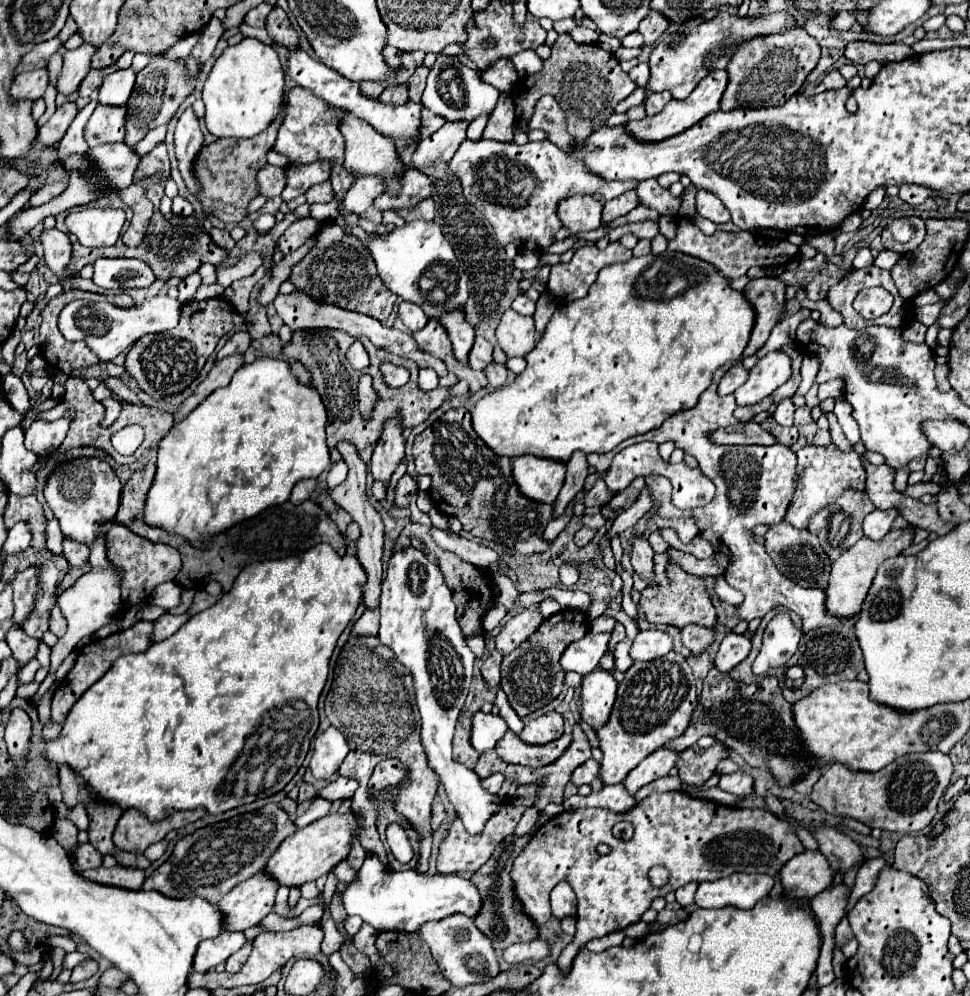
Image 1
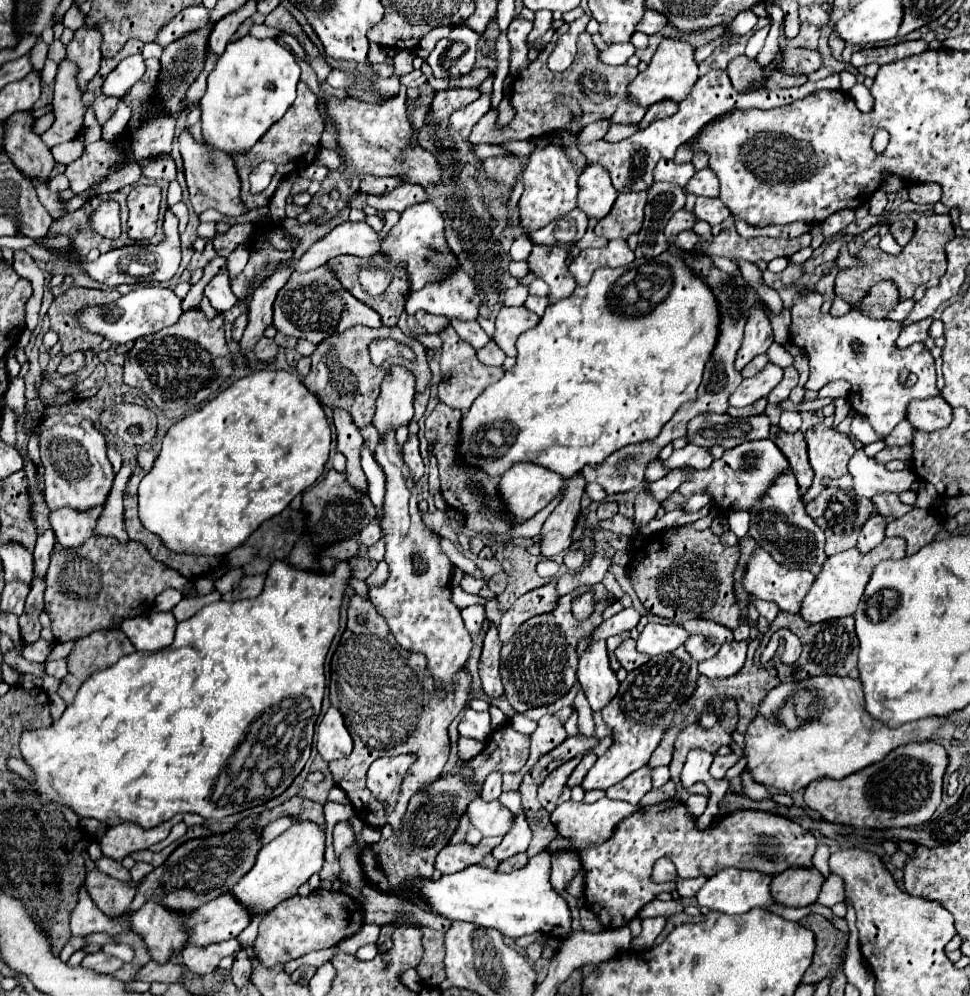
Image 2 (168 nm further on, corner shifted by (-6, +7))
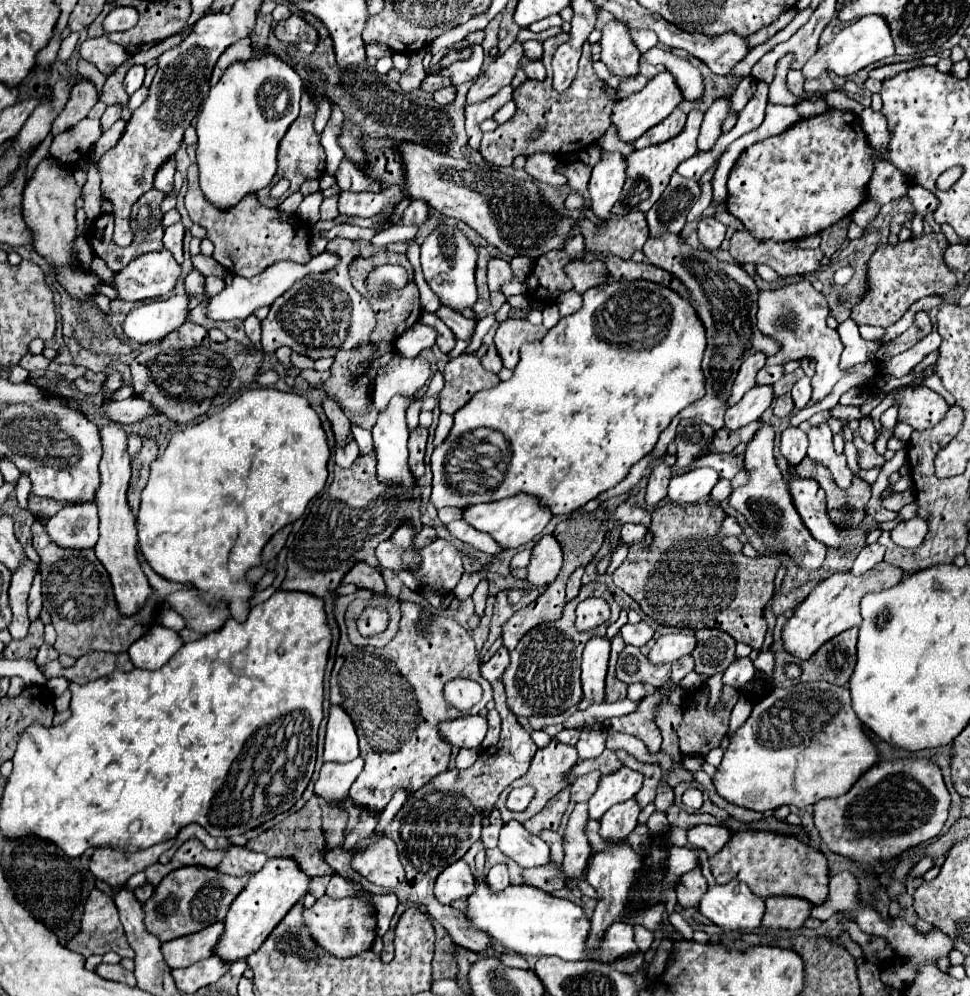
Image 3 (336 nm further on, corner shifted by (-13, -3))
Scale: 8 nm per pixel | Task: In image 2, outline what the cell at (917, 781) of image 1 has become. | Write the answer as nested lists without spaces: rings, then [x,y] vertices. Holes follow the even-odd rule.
[[[934,741],[896,747],[882,761],[868,765],[840,781],[820,779],[806,787],[804,801],[824,821],[852,825],[856,829],[892,829],[924,825],[942,801],[942,777],[948,755]]]

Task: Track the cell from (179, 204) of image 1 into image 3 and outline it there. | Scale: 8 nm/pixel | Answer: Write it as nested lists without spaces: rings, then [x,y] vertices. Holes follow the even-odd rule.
[[[179,221],[175,225],[169,225],[165,229],[165,237],[163,237],[163,245],[173,251],[173,255],[177,257],[179,263],[183,263],[183,235],[185,235],[185,227]]]

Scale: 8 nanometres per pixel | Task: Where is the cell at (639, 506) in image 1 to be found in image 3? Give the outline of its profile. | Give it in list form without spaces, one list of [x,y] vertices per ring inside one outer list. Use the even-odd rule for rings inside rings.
[[[695,469],[683,475],[675,475],[669,483],[669,503],[693,505],[705,499],[717,481],[719,477],[711,469]]]

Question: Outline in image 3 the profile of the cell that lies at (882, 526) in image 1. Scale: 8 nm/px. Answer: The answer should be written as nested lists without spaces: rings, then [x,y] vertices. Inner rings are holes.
[[[869,543],[867,547],[863,547],[855,559],[855,565],[853,565],[853,573],[855,575],[861,575],[869,569],[873,569],[879,561],[883,561],[883,555],[885,555],[885,549],[881,543]]]

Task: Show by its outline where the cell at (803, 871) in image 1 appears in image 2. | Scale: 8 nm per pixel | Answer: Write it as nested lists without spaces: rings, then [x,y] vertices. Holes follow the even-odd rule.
[[[792,867],[772,877],[770,893],[772,893],[772,899],[780,905],[806,907],[818,899],[822,883],[824,883],[824,877],[818,873],[818,869]]]

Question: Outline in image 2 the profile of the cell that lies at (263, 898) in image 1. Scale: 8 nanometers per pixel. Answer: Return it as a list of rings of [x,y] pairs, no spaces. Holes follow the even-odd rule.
[[[224,893],[214,901],[204,903],[200,909],[192,911],[190,917],[192,937],[188,937],[188,943],[196,947],[232,939],[250,923],[250,913],[232,897],[232,893]]]

